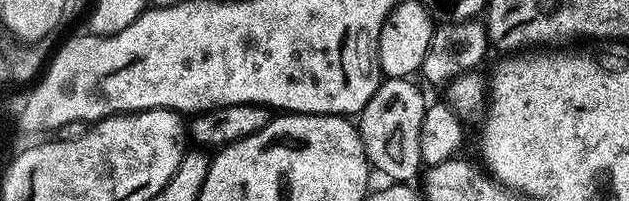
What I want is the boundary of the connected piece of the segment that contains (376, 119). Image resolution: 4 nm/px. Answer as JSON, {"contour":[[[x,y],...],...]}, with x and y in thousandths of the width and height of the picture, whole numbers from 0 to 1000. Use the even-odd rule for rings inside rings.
{"contour":[[[615,388],[604,403],[599,458],[580,517],[580,537],[568,572],[568,642],[571,692],[577,701],[577,731],[583,761],[583,801],[610,866],[610,891],[622,905],[652,910],[653,881],[665,871],[669,846],[669,597],[676,577],[682,522],[680,493],[672,493],[672,468],[658,428],[653,388]]]}

